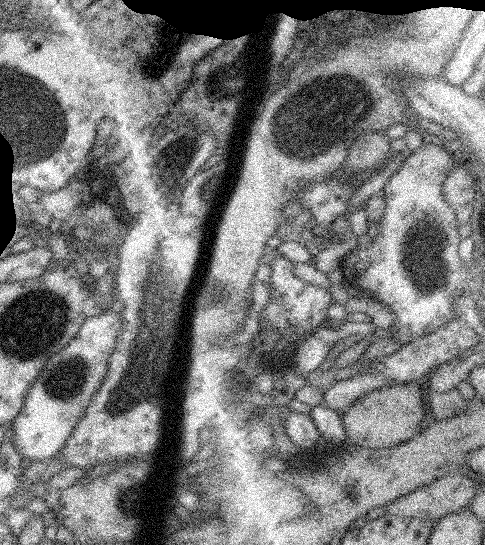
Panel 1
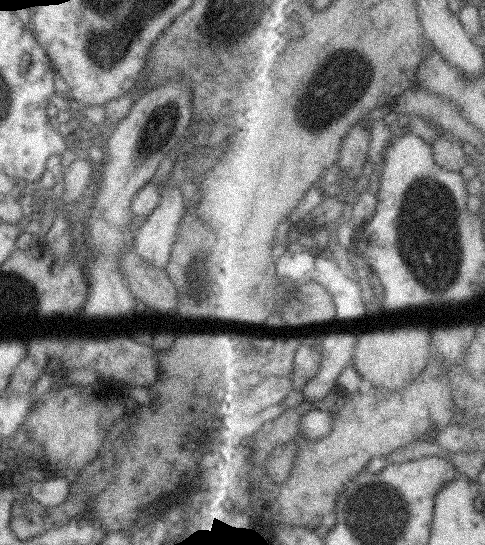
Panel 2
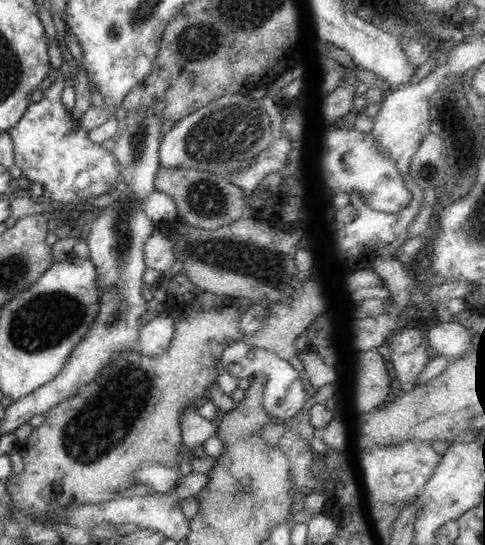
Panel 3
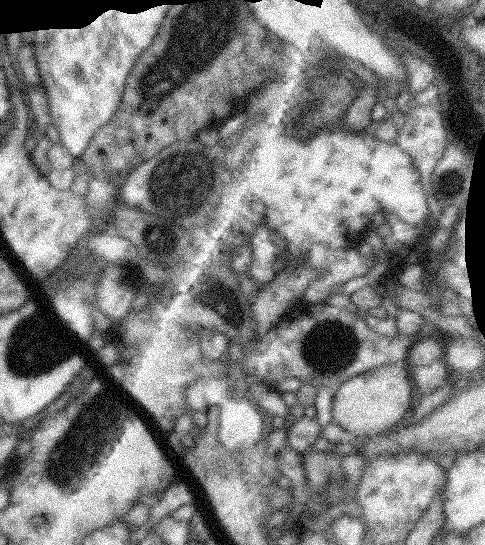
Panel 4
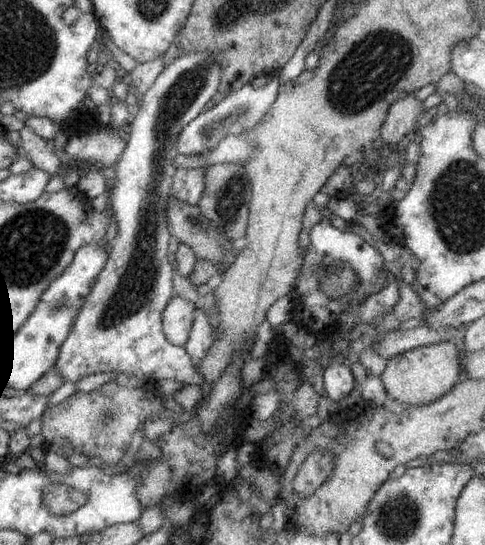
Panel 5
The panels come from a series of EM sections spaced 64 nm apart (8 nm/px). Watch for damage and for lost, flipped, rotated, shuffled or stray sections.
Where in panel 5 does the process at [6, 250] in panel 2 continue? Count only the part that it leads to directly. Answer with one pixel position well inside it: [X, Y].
[22, 188]

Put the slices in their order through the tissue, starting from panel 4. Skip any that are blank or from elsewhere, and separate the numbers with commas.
4, 3, 1, 5, 2

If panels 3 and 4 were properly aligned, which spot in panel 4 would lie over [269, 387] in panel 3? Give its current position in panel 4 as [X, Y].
[226, 419]

